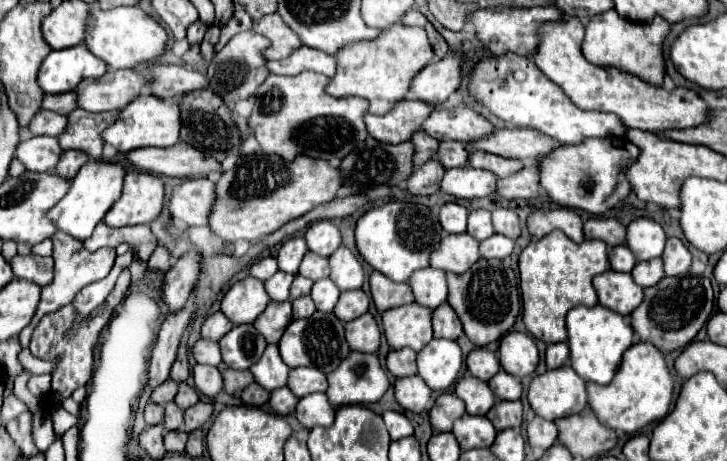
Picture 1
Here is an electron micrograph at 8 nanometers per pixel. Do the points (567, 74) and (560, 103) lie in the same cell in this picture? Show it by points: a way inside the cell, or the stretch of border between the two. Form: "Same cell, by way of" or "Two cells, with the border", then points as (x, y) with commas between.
Two cells, with the border (532, 57), (536, 66), (551, 80), (551, 83), (556, 83), (562, 88), (578, 108), (617, 114), (629, 129)

